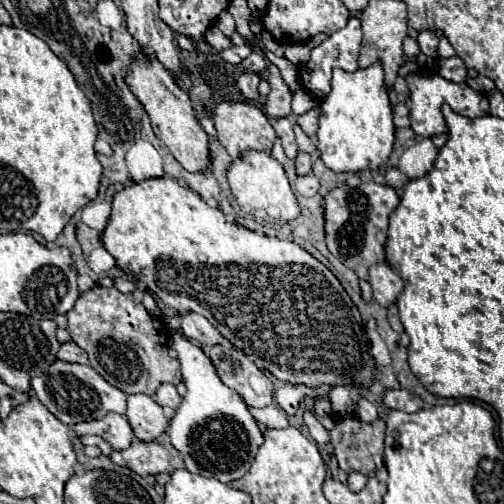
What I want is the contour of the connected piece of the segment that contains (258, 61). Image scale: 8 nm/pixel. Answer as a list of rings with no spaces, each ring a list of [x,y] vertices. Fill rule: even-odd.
[[[252,51],[252,53],[250,53],[250,57],[242,61],[242,65],[244,65],[248,71],[256,71],[256,73],[260,73],[260,71],[264,71],[264,69],[266,69],[266,63],[264,63],[264,61],[266,61],[266,59],[264,59],[264,55],[262,55],[262,53]]]

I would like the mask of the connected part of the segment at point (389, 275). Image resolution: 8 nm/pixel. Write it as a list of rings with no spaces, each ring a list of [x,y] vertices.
[[[376,263],[370,267],[370,285],[372,285],[372,295],[374,301],[382,307],[388,307],[394,303],[404,287],[402,279],[386,265],[386,263]]]

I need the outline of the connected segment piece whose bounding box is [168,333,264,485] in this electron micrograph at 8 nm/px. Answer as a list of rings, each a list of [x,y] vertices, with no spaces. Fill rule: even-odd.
[[[172,333],[170,345],[178,351],[182,381],[188,389],[186,397],[170,419],[170,443],[182,455],[186,471],[198,473],[202,477],[214,477],[230,485],[238,477],[244,477],[244,473],[250,469],[264,441],[262,429],[250,415],[242,397],[222,383],[210,357],[198,345],[192,345],[180,333]]]

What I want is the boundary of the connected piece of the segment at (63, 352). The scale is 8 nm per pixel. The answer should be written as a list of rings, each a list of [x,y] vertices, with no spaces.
[[[64,343],[58,351],[58,359],[60,361],[66,361],[66,363],[82,363],[86,365],[88,363],[88,357],[86,357],[86,351],[80,349],[76,343]]]

